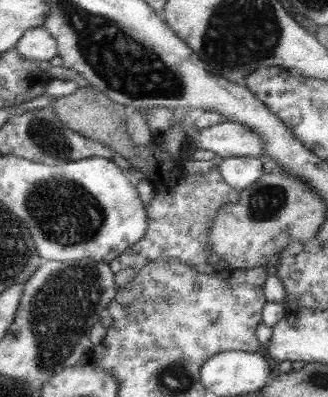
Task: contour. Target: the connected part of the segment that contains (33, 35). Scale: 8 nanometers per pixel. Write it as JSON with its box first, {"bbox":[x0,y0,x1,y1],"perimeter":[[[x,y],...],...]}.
{"bbox":[16,26,58,63],"perimeter":[[[43,26],[25,31],[16,43],[16,51],[32,63],[49,62],[58,55],[55,38]]]}

